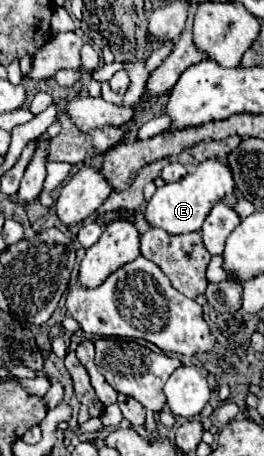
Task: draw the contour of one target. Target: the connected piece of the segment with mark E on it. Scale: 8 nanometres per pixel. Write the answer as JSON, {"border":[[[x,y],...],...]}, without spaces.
{"border":[[[209,158],[201,162],[193,174],[187,174],[179,182],[169,182],[153,194],[153,198],[147,204],[145,218],[151,226],[163,228],[169,234],[187,234],[187,232],[199,232],[205,218],[209,216],[211,208],[219,202],[223,202],[227,196],[235,192],[235,178],[227,162],[221,162],[217,158]]]}

